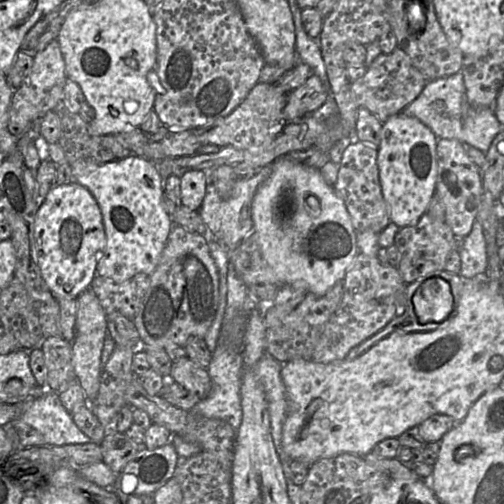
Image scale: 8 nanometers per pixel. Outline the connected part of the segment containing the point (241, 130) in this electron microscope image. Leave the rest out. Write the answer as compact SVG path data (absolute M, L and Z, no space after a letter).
M258 82L229 115L217 120L211 126L187 131L193 132L202 145L232 146L241 150L266 147L288 123L284 114L287 101L288 94L280 91L277 85Z

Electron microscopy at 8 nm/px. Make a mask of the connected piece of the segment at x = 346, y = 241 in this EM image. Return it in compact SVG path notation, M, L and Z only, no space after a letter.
M287 155L272 165L272 174L259 186L252 202L253 228L262 256L281 286L303 281L309 293L324 295L335 284L343 281L358 255L357 232L343 200L335 194L334 187L326 183L319 168L307 166Z

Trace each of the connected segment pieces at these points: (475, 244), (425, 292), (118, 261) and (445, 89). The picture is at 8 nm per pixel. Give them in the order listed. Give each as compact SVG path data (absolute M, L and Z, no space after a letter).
M475 220L470 233L459 240L458 251L461 261L459 275L464 279L472 279L484 274L487 268L487 253L481 224Z
M433 277L422 283L412 297L418 323L441 323L454 311L454 300L449 283Z
M130 155L99 166L71 166L71 169L75 182L91 192L103 215L107 244L96 272L115 283L123 283L137 273L151 275L174 225L163 202L163 178L154 162Z
M456 73L447 78L437 79L426 84L420 95L401 113L417 118L426 125L438 139L455 139L469 144L486 153L496 135L501 131L493 108L475 109L466 96L462 74Z

